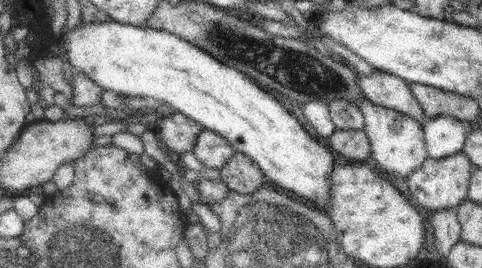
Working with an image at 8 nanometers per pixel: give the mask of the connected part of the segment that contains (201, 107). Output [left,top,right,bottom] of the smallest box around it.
[60,19,335,210]

